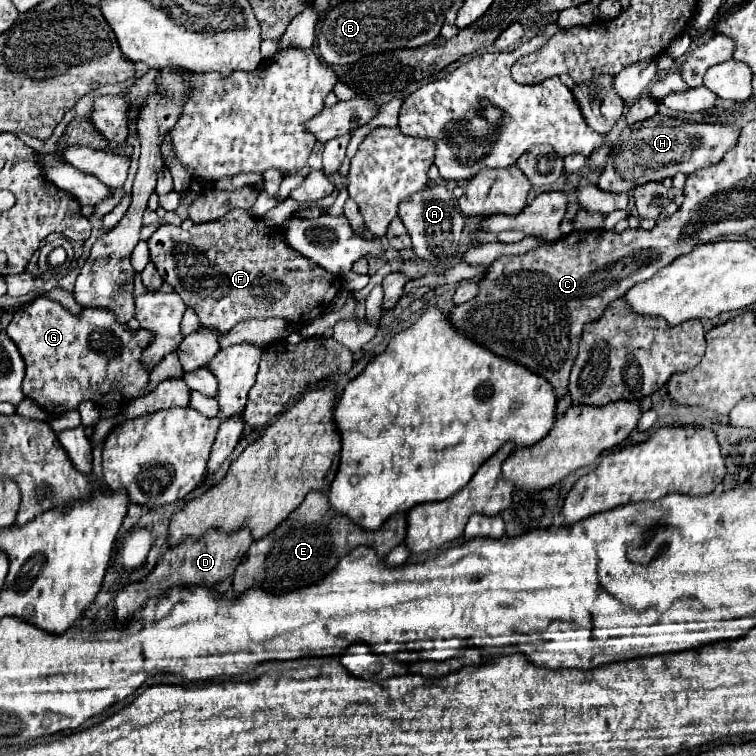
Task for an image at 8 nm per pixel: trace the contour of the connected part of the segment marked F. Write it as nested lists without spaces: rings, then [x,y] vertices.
[[[234,209],[228,215],[182,231],[176,225],[162,225],[150,237],[150,259],[156,265],[162,279],[174,287],[182,297],[186,307],[194,309],[204,327],[216,327],[220,331],[230,331],[236,323],[256,319],[278,317],[292,325],[314,321],[324,315],[338,289],[342,289],[342,279],[330,275],[316,263],[304,259],[286,247],[282,233],[264,223],[264,219],[250,217],[242,209]]]

